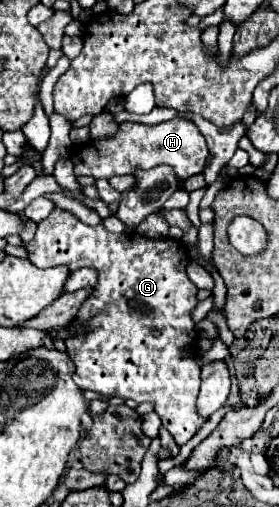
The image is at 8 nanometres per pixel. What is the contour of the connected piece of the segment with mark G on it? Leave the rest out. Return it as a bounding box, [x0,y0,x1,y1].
[23,208,205,446]

